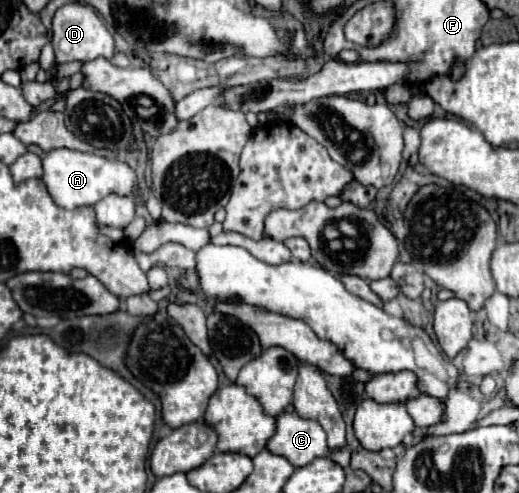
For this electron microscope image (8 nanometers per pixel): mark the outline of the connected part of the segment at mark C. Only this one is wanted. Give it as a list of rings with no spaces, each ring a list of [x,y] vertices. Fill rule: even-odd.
[[[284,412],[276,418],[276,432],[266,442],[266,450],[276,456],[286,456],[296,468],[328,454],[322,426],[316,420],[298,416],[296,412]]]

